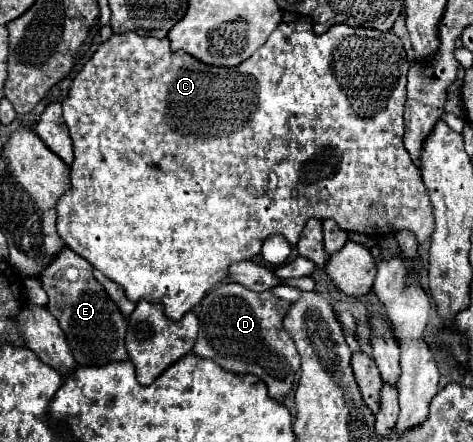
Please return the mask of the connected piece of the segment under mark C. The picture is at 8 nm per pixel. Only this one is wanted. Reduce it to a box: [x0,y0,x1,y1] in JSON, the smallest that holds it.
[57,18,433,320]

